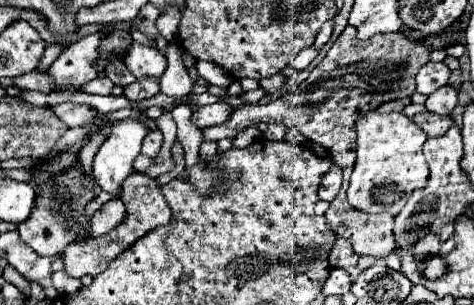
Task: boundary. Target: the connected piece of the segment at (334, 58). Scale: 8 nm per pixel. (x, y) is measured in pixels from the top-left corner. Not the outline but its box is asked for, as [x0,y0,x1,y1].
[204,31,430,171]

